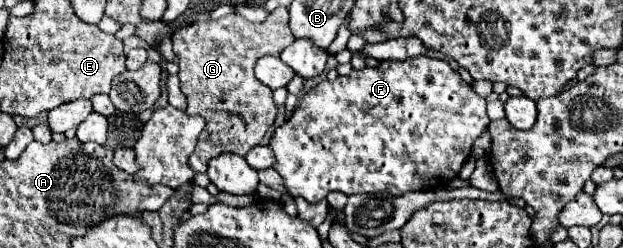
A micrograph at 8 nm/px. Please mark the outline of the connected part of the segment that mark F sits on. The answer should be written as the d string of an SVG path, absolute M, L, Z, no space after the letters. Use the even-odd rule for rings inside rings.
M425 55L403 61L381 61L375 69L351 71L347 77L321 81L307 91L291 119L277 127L271 137L269 145L277 157L273 169L283 177L283 185L291 197L303 197L309 203L319 203L331 191L345 195L379 191L405 195L409 191L441 189L459 175L471 155L473 141L487 131L489 117L485 105L487 101L475 95L471 85L463 83L447 61Z

